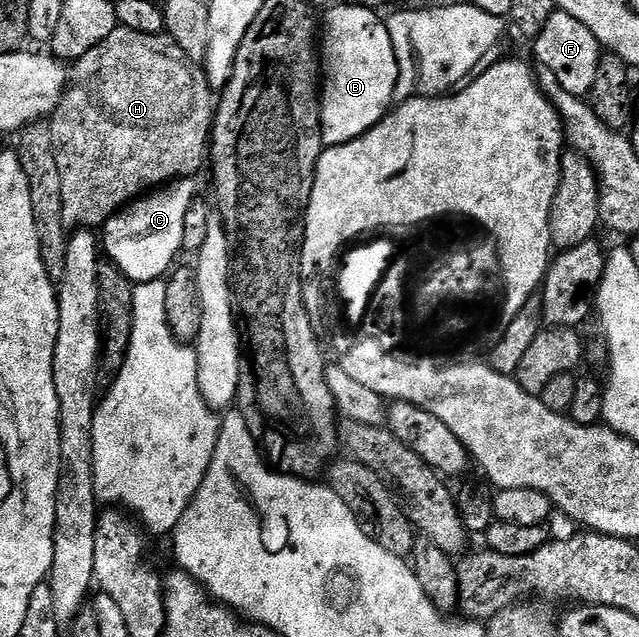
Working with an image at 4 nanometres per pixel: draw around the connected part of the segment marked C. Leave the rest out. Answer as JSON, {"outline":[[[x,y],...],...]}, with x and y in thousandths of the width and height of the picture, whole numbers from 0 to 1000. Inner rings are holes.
{"outline":[[[305,278],[277,279],[218,311],[202,317],[192,330],[183,333],[177,342],[169,344],[160,356],[160,392],[167,410],[177,411],[207,444],[241,441],[255,438],[271,422],[277,410],[275,397],[285,392],[285,350],[291,341],[297,320],[308,316]]]}

